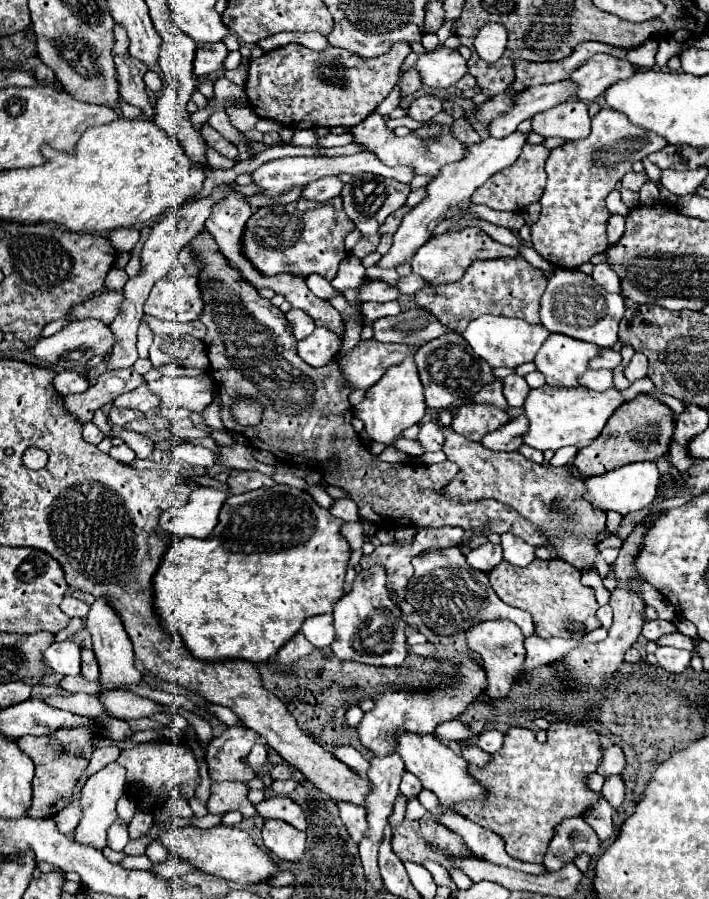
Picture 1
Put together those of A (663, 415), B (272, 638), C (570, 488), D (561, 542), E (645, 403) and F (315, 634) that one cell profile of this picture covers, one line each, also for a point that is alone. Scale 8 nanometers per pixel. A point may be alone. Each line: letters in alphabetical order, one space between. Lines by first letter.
A E
B
C D
F

